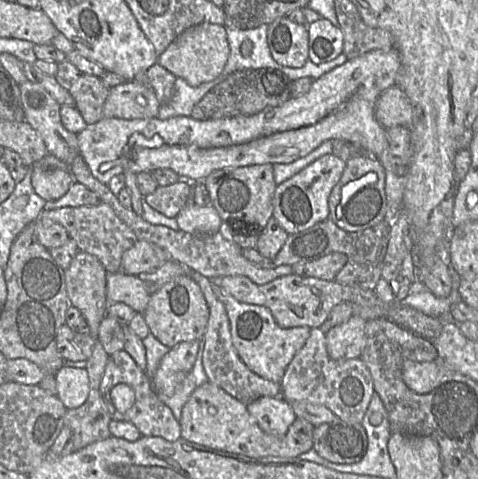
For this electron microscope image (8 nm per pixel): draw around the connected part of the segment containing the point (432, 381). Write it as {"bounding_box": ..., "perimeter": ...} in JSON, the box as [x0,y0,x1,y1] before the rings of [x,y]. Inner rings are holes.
{"bounding_box":[402,360,438,394],"perimeter":[[[404,360],[402,378],[409,389],[417,394],[426,394],[434,389],[438,379],[438,366],[435,362]]]}

